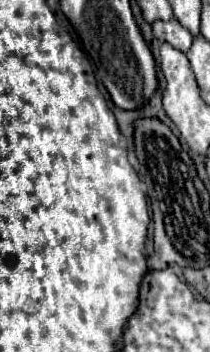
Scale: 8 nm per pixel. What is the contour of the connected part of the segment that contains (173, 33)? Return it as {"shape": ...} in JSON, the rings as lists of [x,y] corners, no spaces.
{"shape":[[[169,19],[169,21],[155,21],[153,23],[153,33],[157,39],[169,41],[175,49],[187,51],[193,43],[193,35],[189,29],[185,29],[177,19]]]}

